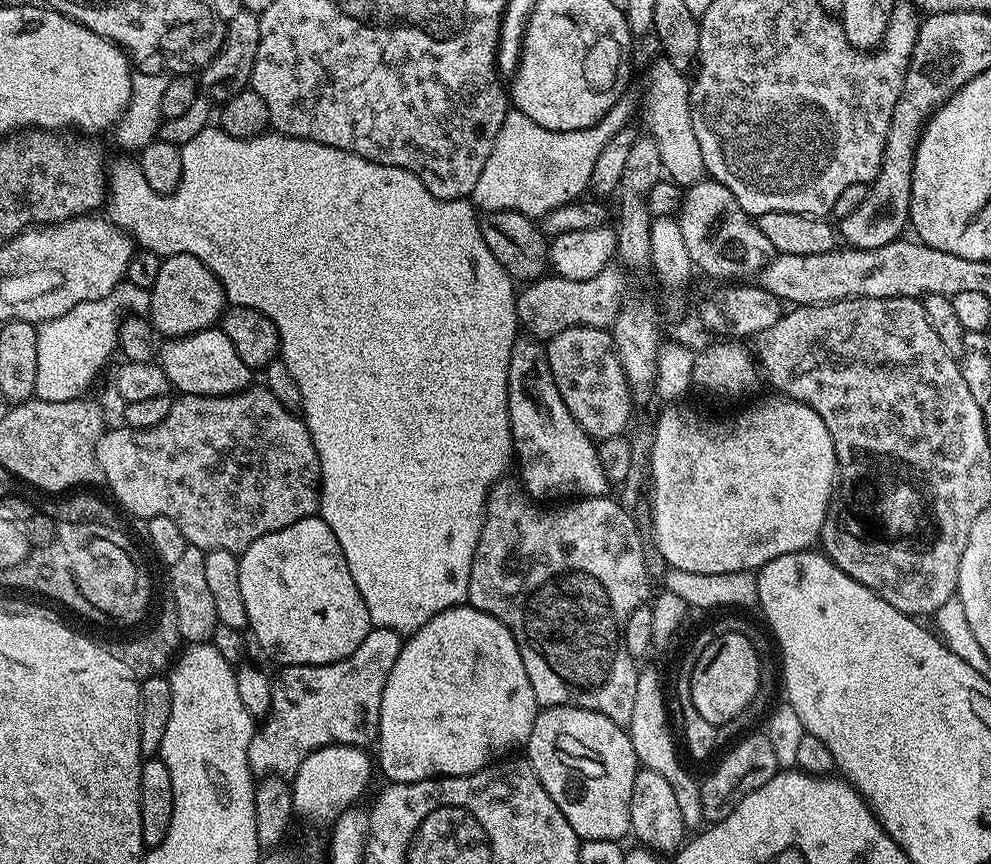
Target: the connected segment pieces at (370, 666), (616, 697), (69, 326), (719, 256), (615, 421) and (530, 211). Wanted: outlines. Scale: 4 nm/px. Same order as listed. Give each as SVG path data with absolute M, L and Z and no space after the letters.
M374 626L350 658L342 658L333 664L290 664L281 667L280 673L272 680L272 709L261 723L265 724L261 728L259 725L250 738L248 764L253 773L260 778L291 778L307 756L328 744L353 744L367 749L368 743L371 740L373 743L380 731L382 690L386 686L386 678L390 678L390 670L394 670L394 662L398 662L403 645L401 633Z
M505 478L494 484L488 492L484 507L484 525L474 550L474 562L470 566L470 586L467 603L471 607L482 610L494 618L498 618L514 634L514 642L518 642L518 654L522 654L522 666L526 666L526 674L530 678L530 686L534 686L534 698L540 708L553 708L569 704L575 708L594 710L598 714L606 714L615 724L627 725L630 710L634 708L634 690L636 689L637 661L626 650L624 631L626 618L639 604L649 599L648 594L648 560L644 557L644 540L640 537L640 528L636 525L633 513L611 495L585 496L573 499L565 508L560 506L545 507L529 496L524 485L516 478Z
M124 280L104 298L78 303L62 317L39 325L35 397L48 402L81 399L106 358L115 353L121 320L129 314L145 317L149 312L150 296L149 289Z
M705 178L687 185L679 204L678 219L693 265L708 276L744 278L747 272L759 273L773 255L770 238L766 238L755 219L742 210L738 198L730 194L728 187L717 180Z
M579 324L562 330L562 334L547 341L546 351L550 374L554 374L554 386L558 386L566 410L574 414L580 429L596 442L625 435L624 427L632 420L634 397L611 331Z
M510 110L503 119L503 125L498 130L490 155L482 166L481 176L477 179L470 197L471 203L482 212L497 212L498 210L514 210L523 216L542 218L550 210L568 204L572 200L583 197L589 191L590 174L594 170L594 158L602 154L602 146L618 134L622 126L619 111L613 110L598 121L594 126L569 132L551 132L538 122L530 122L526 114Z

